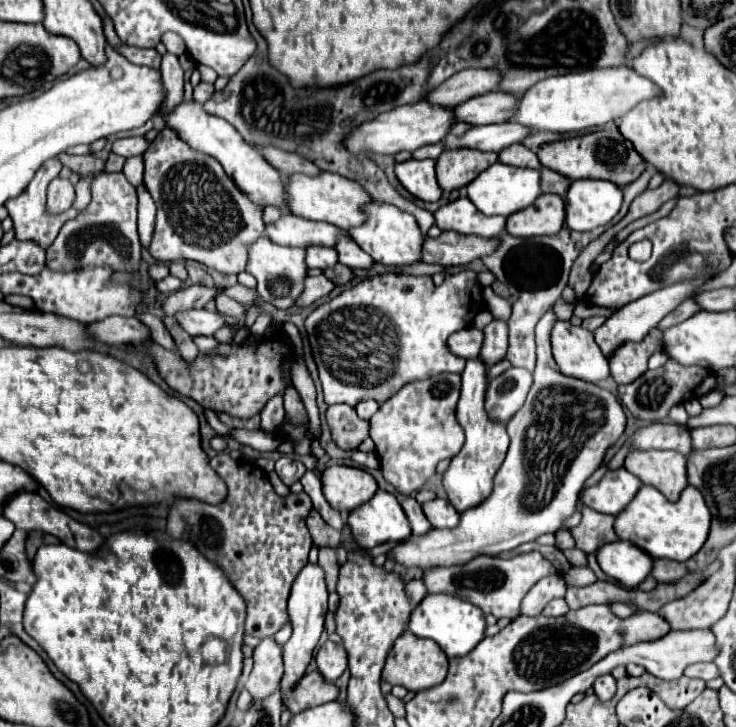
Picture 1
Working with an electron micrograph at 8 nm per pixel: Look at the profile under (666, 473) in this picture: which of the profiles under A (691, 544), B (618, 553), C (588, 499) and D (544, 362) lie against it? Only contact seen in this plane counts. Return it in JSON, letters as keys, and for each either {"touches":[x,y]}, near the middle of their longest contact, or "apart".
{"A":{"touches":[664,495]},"B":"apart","C":{"touches":[633,474]},"D":"apart"}

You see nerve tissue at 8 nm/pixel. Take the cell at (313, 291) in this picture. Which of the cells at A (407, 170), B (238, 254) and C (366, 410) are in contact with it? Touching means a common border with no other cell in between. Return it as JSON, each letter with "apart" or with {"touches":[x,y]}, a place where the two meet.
{"A":"apart","B":"apart","C":"apart"}

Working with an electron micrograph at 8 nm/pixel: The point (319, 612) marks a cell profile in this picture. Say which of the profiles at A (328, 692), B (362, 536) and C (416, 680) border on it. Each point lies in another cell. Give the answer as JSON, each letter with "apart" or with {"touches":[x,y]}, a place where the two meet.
{"A":{"touches":[295,686]},"B":"apart","C":"apart"}

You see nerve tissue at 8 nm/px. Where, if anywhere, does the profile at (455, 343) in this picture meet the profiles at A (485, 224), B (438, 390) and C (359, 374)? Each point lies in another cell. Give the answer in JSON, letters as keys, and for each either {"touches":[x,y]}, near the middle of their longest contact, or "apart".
{"A":"apart","B":"apart","C":{"touches":[449,346]}}

